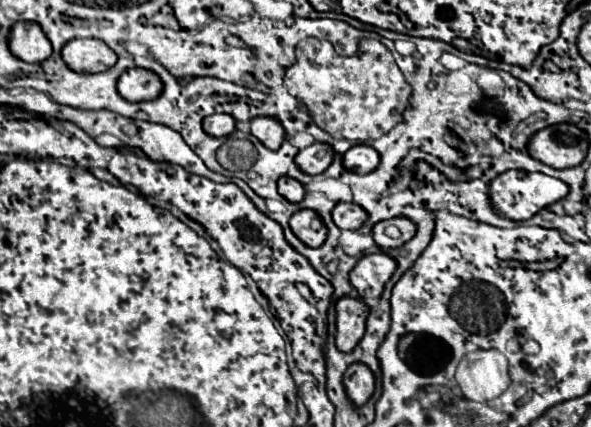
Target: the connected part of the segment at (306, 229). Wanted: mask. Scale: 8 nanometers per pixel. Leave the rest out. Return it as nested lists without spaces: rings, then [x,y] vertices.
[[[299,210],[299,212],[295,212],[291,216],[289,224],[291,224],[293,234],[303,244],[307,244],[309,248],[319,248],[325,242],[327,228],[321,222],[321,218],[319,218],[317,212],[313,212],[313,210]]]

